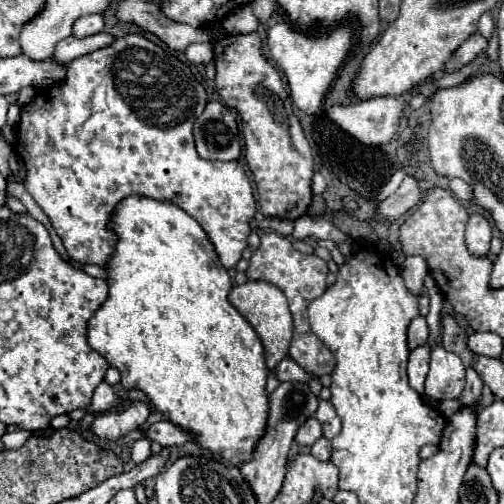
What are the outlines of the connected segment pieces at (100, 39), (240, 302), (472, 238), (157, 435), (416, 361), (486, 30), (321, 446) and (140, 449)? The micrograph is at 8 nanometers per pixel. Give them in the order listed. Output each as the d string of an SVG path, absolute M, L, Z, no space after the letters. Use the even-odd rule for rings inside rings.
M95 33L91 37L85 39L77 39L77 37L67 37L63 41L57 43L55 47L55 61L63 61L63 63L71 63L77 57L83 57L87 53L93 53L97 49L103 49L107 45L111 45L115 41L115 37L111 33Z
M247 281L243 285L235 285L229 293L229 301L231 305L253 325L253 329L257 331L263 349L265 349L265 361L267 361L267 369L275 369L275 365L287 355L291 337L293 337L293 319L289 313L289 305L287 299L283 295L281 289L277 289L271 283L265 281Z
M473 213L467 223L467 247L475 255L487 255L489 245L491 245L493 233L491 233L491 223L487 217Z
M159 421L153 423L147 431L145 431L153 441L161 443L161 445L183 445L185 441L189 441L193 435L189 431L185 431L183 427L177 427L171 421Z
M421 345L409 353L407 375L409 375L409 385L417 393L423 393L423 383L425 383L425 377L429 373L429 355L431 355L429 345Z
M485 13L485 15L479 19L479 33L481 33L485 39L489 39L493 31L495 31L495 23L493 23L493 17L491 17L489 13Z
M321 437L317 443L313 443L311 455L315 459L319 459L319 461L329 461L329 457L331 457L331 441L325 439L325 437Z
M143 435L139 441L135 441L133 451L131 451L131 459L135 463L143 463L149 455L151 455L151 439L147 435Z

